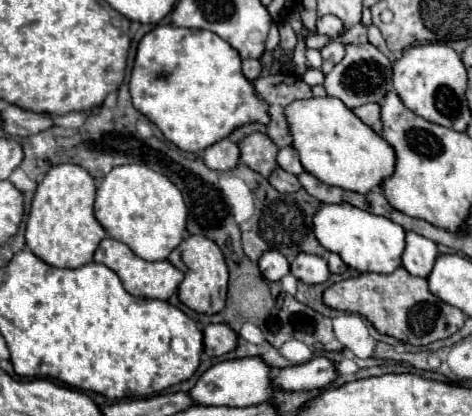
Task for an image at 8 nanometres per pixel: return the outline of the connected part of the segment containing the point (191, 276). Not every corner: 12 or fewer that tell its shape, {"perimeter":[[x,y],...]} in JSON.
{"perimeter":[[187,236],[169,262],[179,298],[203,314],[225,306],[229,270],[219,246]]}

